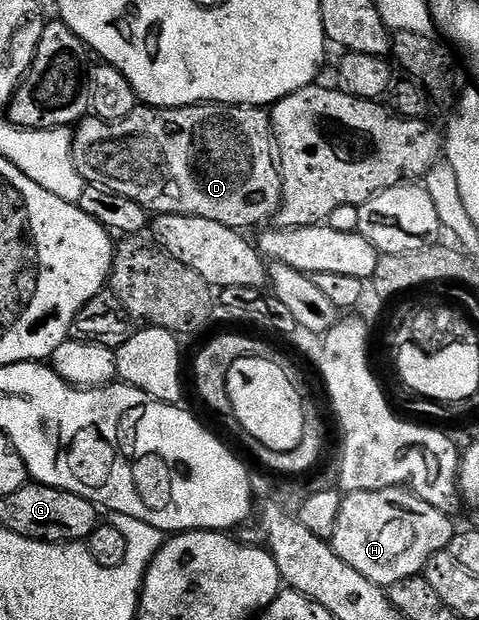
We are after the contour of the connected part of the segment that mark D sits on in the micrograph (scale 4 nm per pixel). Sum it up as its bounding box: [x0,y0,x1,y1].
[73,105,282,231]

